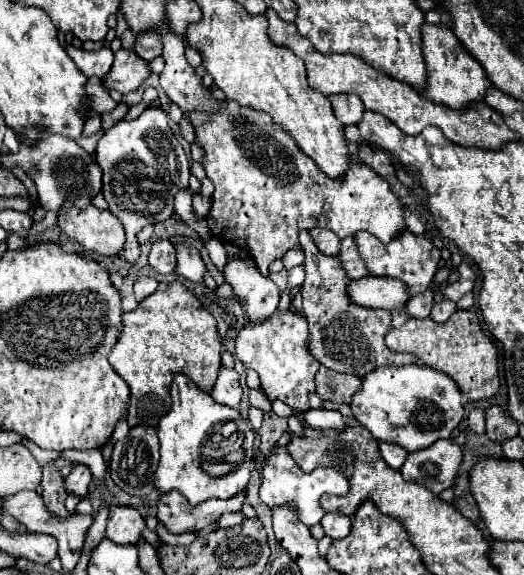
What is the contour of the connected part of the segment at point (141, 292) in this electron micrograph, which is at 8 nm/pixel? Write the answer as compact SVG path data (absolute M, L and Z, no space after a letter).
M139 277L137 281L135 281L135 299L137 301L143 301L145 297L149 297L149 295L153 295L155 291L157 291L157 281L155 279L151 279L151 277Z

